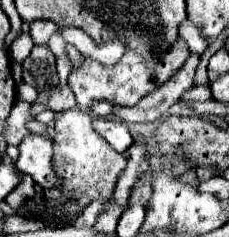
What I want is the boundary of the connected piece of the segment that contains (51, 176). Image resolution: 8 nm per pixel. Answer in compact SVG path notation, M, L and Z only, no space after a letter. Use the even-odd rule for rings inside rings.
M26 134L18 146L20 158L16 168L34 178L36 184L42 188L56 188L58 176L52 168L52 140L42 134Z

